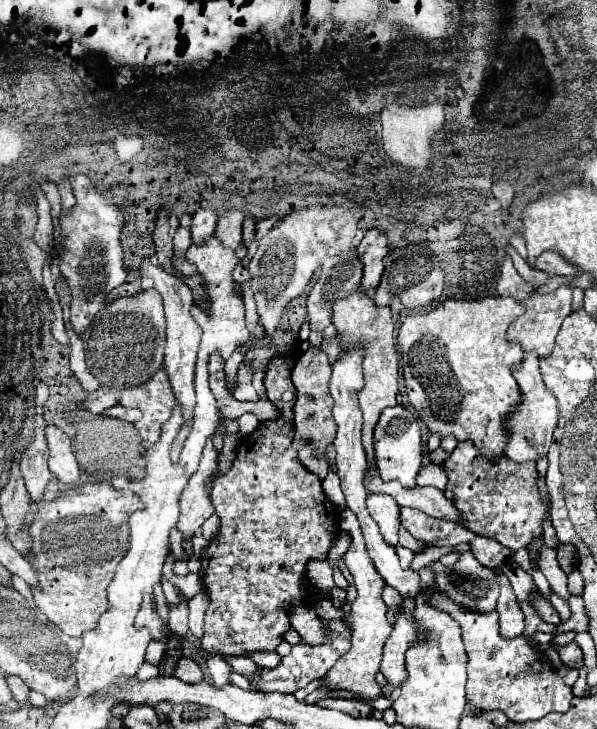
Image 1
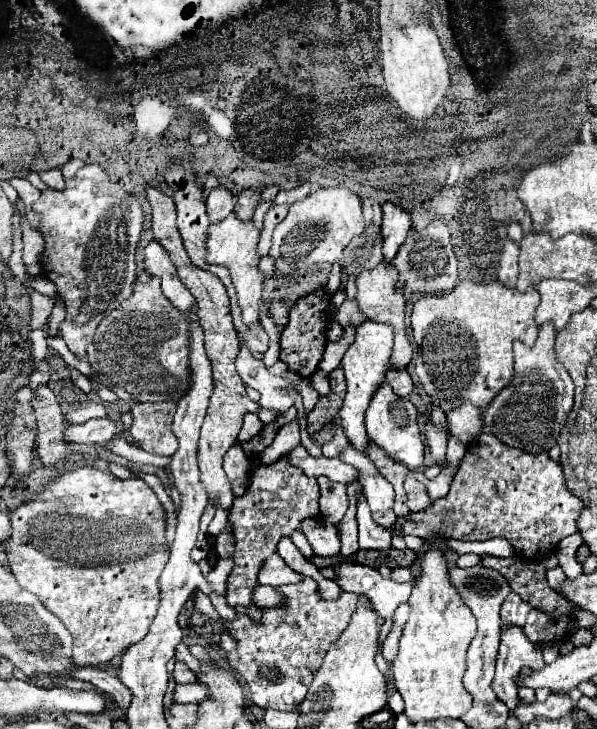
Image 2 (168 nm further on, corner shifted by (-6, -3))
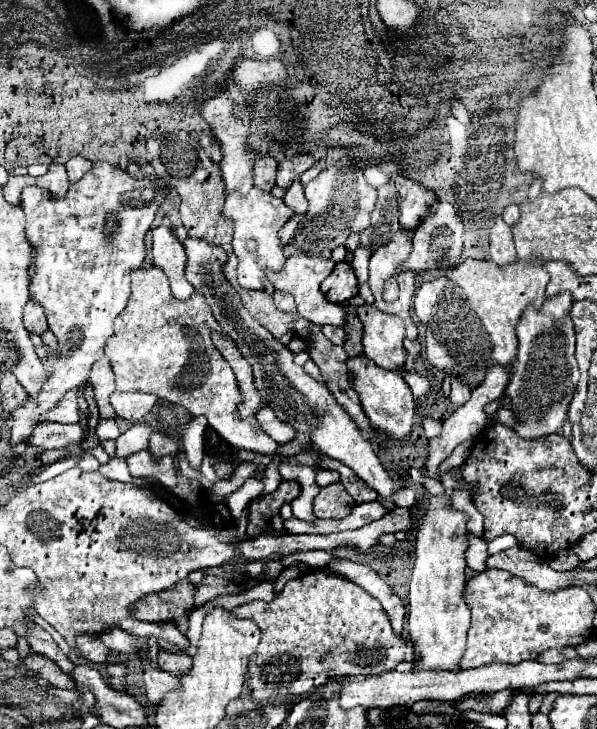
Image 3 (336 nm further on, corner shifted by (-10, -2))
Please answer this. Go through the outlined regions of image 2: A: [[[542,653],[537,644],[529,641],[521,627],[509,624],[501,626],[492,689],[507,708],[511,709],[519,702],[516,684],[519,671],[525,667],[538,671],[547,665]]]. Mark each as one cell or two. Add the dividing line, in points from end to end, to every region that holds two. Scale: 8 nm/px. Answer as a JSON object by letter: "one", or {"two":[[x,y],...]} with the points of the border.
{"A":"one"}

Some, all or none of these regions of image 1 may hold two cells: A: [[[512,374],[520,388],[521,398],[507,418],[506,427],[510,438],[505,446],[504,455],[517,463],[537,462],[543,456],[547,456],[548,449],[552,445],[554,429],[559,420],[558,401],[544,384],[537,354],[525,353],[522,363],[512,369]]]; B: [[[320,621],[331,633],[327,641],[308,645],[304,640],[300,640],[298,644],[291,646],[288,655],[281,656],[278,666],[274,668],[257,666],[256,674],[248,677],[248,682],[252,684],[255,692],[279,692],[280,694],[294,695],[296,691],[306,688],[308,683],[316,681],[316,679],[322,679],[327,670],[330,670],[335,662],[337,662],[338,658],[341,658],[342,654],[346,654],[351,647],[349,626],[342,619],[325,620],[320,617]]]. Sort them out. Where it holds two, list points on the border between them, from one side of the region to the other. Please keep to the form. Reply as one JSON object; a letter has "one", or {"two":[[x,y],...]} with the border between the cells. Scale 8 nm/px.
{"A":"one","B":"one"}

